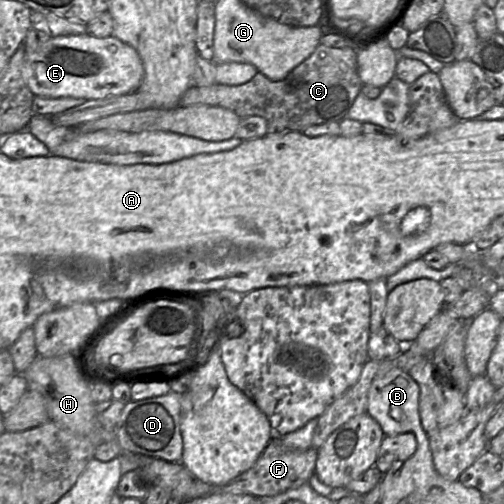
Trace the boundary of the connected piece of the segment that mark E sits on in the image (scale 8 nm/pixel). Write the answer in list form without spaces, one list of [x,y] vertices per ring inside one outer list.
[[[67,35],[51,37],[35,52],[25,53],[21,74],[34,96],[101,100],[136,92],[144,68],[137,51],[117,38]]]

